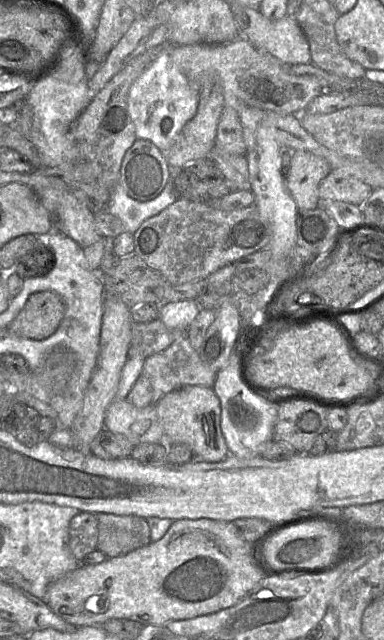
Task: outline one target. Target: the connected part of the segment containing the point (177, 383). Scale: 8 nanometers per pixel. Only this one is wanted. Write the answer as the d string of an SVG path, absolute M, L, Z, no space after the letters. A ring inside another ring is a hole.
M179 335L165 350L144 359L142 375L150 380L152 404L156 404L166 394L184 386L212 388L217 372L206 367L185 335Z

